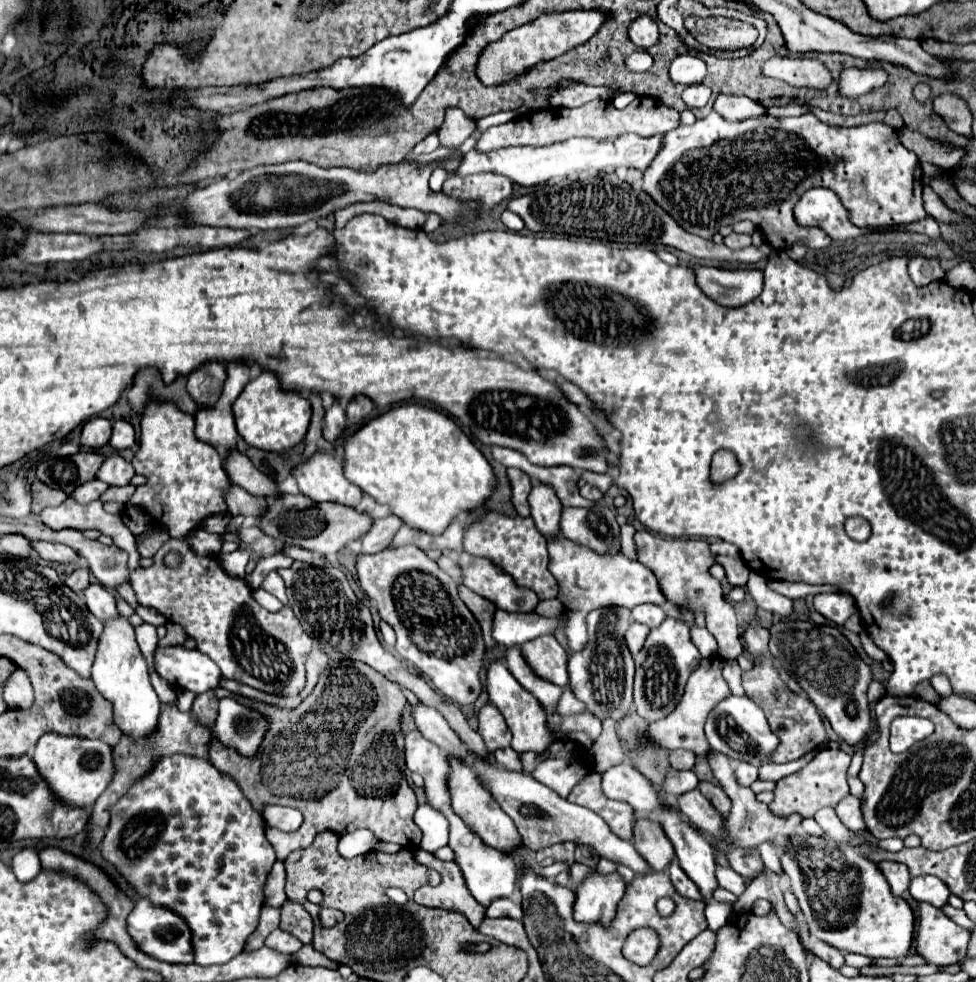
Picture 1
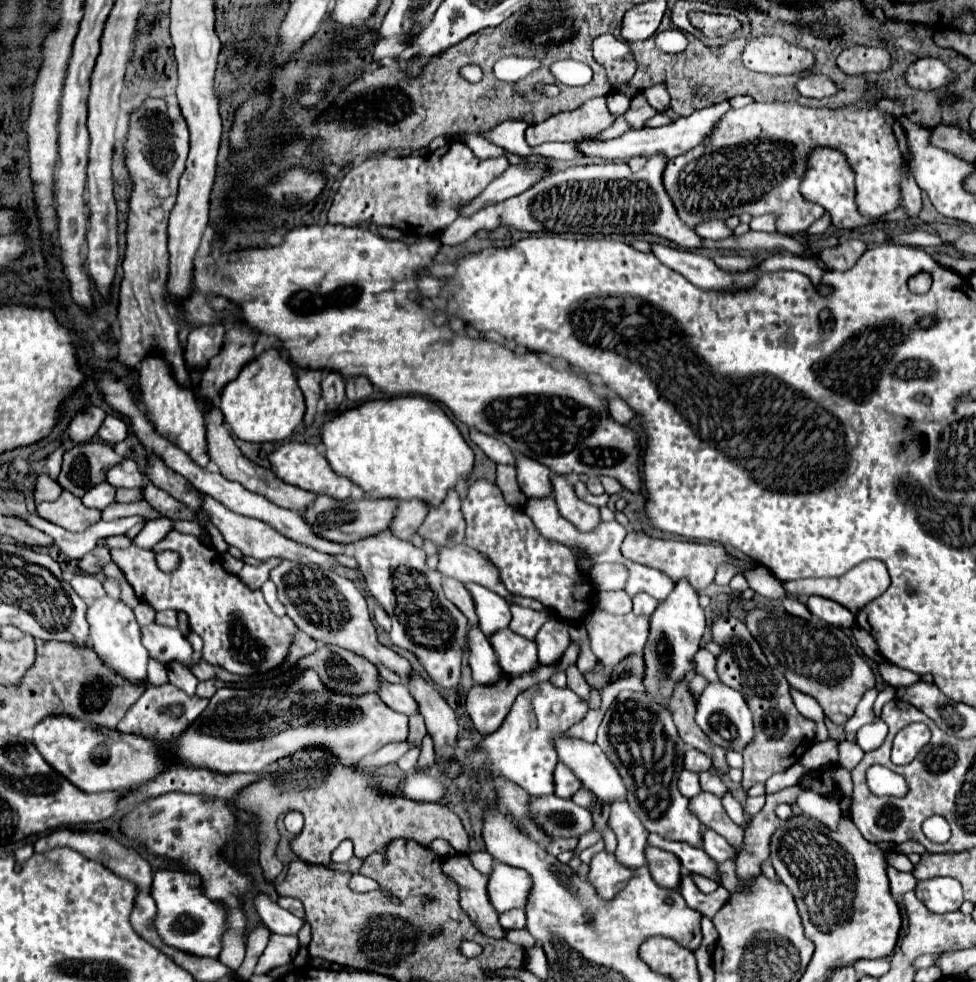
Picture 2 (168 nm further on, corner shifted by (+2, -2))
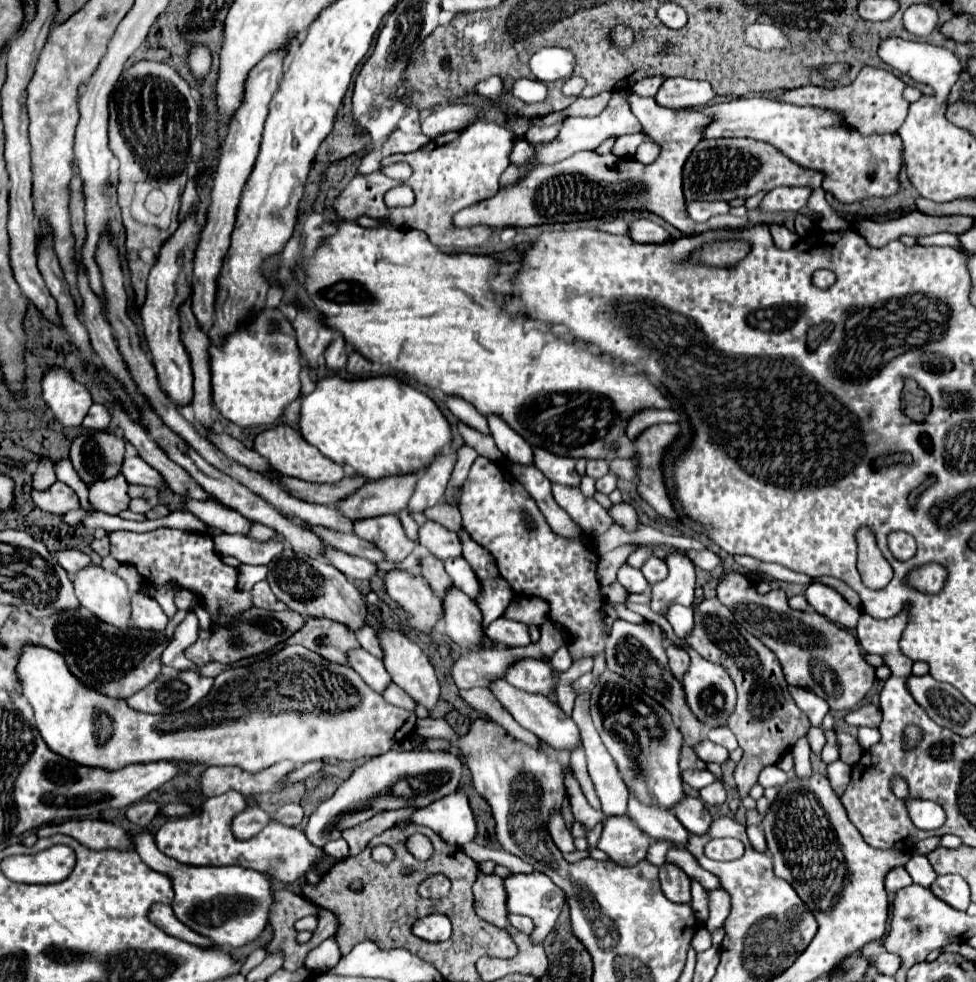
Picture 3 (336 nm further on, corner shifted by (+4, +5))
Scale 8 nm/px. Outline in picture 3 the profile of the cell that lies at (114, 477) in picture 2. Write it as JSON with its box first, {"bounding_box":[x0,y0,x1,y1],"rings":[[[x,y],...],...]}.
{"bounding_box":[121,455,165,487],"rings":[[[139,455],[125,457],[121,473],[125,475],[125,479],[129,483],[135,483],[135,485],[149,485],[149,487],[163,487],[165,485],[163,475],[157,469],[153,469],[151,465],[147,465]]]}

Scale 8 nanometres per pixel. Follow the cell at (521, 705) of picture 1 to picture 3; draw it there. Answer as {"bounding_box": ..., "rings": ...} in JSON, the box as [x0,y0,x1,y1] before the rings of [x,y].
{"bounding_box":[443,589,481,647],"rings":[[[449,589],[443,595],[443,621],[445,633],[459,643],[459,647],[481,647],[481,611],[479,607],[459,589]]]}

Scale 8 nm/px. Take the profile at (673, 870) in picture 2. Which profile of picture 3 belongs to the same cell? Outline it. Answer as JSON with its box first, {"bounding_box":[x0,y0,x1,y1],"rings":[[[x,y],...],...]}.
{"bounding_box":[659,863,691,903],"rings":[[[669,863],[661,865],[659,881],[667,899],[677,903],[691,903],[691,879],[679,867]]]}

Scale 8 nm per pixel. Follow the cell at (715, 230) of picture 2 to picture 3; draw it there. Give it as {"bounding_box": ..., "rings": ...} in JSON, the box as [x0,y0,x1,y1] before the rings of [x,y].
{"bounding_box":[687,201,729,221],"rings":[[[689,201],[687,203],[689,215],[695,217],[695,221],[707,221],[711,215],[719,213],[729,213],[729,203],[727,201]]]}

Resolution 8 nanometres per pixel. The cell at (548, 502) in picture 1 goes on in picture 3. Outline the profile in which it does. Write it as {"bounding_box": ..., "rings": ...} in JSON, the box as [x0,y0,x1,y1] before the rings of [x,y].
{"bounding_box":[487,415,533,465],"rings":[[[499,415],[487,417],[487,423],[491,429],[491,437],[493,437],[495,445],[499,447],[499,451],[505,455],[505,459],[523,463],[523,465],[533,463],[531,445],[527,441],[523,441],[523,437],[519,437],[519,433],[515,433],[511,427],[507,427],[507,423]]]}

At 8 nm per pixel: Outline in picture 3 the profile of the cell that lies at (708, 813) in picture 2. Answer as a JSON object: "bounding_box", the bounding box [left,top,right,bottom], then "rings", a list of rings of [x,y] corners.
{"bounding_box":[701,783,727,805],"rings":[[[715,783],[715,785],[707,785],[701,791],[701,799],[705,805],[721,805],[727,799],[727,789],[723,783]]]}

